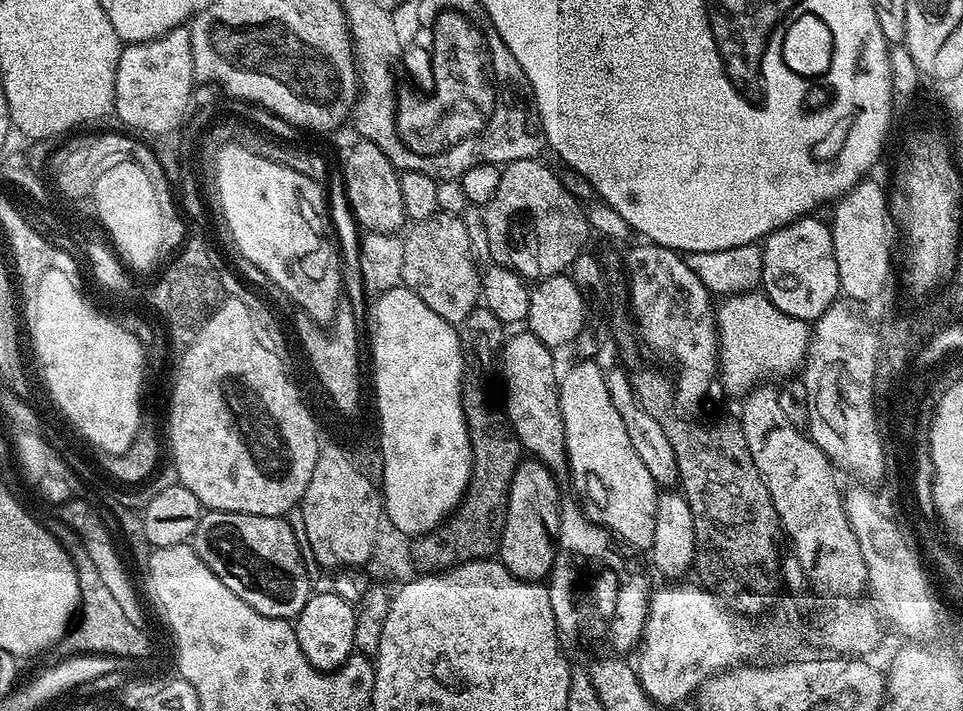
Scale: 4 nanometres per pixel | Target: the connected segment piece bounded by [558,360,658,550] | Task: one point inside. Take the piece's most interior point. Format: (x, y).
(619, 495)

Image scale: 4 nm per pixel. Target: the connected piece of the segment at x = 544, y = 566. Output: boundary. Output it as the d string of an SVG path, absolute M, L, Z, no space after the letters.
M524 458L516 467L516 473L510 482L506 522L500 539L498 560L504 564L510 574L514 574L520 580L543 581L551 573L556 561L556 539L560 533L560 506L562 503L560 488L556 485L556 480L557 477L543 462L535 458Z

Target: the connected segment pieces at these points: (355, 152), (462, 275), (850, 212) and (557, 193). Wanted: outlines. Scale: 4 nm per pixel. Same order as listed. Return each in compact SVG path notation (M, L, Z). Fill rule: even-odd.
M363 138L357 141L344 160L344 188L348 191L352 216L361 224L364 232L399 233L406 224L400 172L390 162L390 158L386 158L386 154L382 154L382 150L374 146L374 142Z
M437 214L429 220L413 223L411 227L407 229L404 236L403 287L409 288L418 298L422 298L422 302L426 302L426 306L430 306L430 310L434 310L438 318L442 318L447 324L459 326L482 300L480 295L482 272L481 269L476 269L478 260L472 255L470 234L466 234L463 219L460 216Z
M872 179L861 180L835 201L836 213L830 219L840 290L850 300L878 298L884 270L894 264L894 225L892 213L888 210L888 193L885 185Z
M533 158L503 165L498 191L482 208L491 263L514 270L528 282L567 273L590 237L585 205L571 196L559 175L542 161Z

